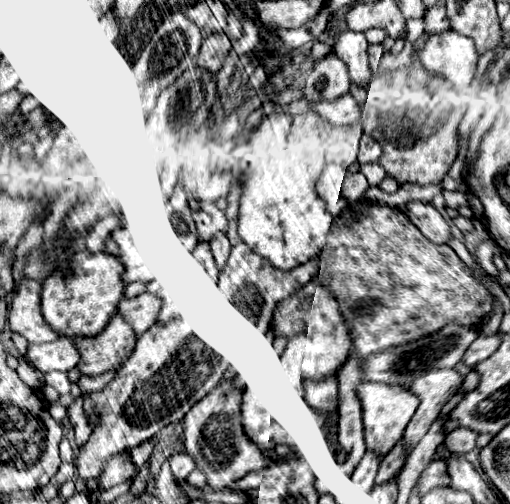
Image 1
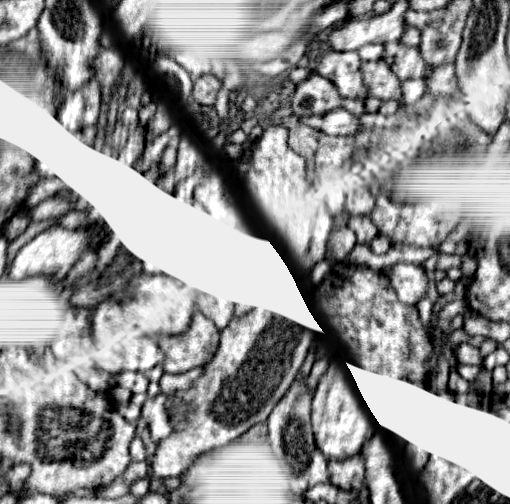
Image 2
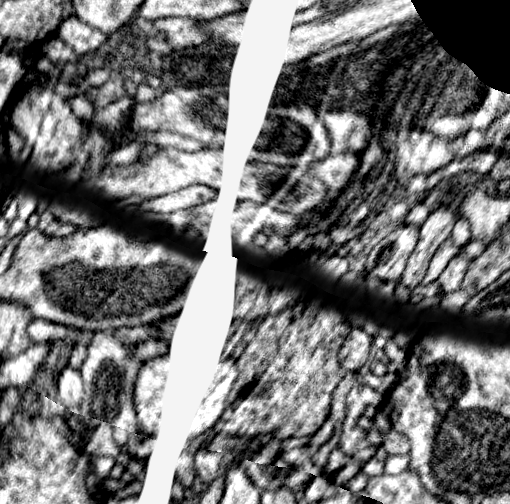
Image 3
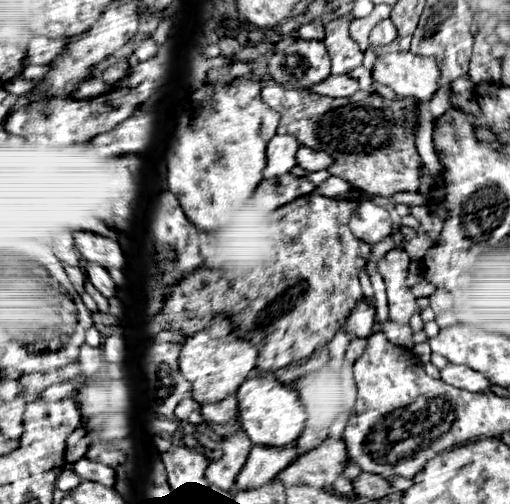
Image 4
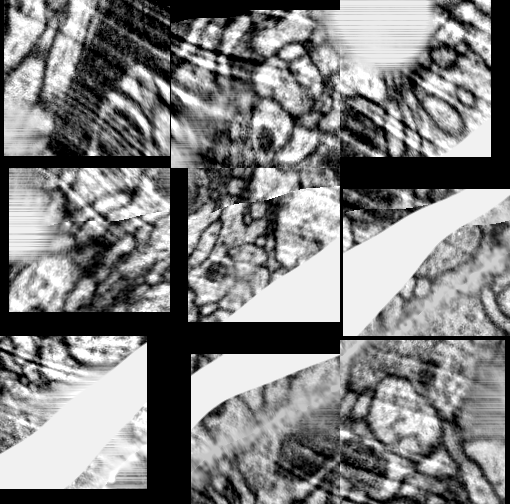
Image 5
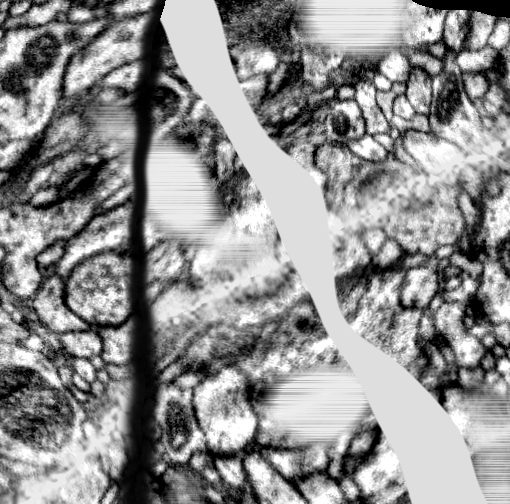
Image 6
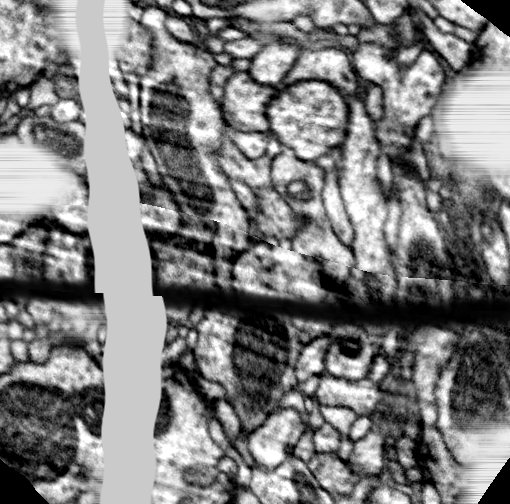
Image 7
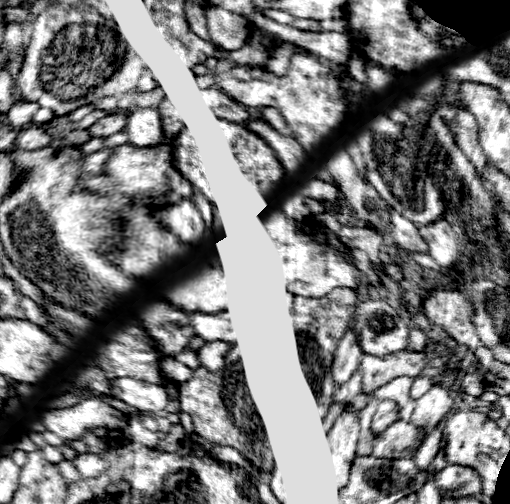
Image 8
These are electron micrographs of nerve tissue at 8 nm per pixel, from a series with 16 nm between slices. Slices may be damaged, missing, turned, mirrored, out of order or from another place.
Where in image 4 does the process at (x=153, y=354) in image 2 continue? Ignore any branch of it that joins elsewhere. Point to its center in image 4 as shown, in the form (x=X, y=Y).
(x=95, y=249)

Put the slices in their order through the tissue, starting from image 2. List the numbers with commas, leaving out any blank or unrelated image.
2, 1, 5, 3, 7, 6, 8, 4

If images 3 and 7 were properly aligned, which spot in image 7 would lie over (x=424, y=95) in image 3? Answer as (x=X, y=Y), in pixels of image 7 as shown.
(x=477, y=364)

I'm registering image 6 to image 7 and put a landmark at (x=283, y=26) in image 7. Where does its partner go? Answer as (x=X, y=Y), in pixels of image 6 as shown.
(x=47, y=354)

